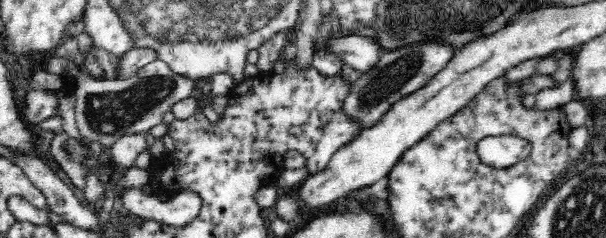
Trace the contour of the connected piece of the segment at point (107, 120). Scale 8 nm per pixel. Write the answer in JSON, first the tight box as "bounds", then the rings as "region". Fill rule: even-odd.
{"bounds":[74,59,194,148],"region":[[[159,59],[141,67],[127,79],[107,81],[83,76],[74,87],[77,128],[89,144],[111,148],[121,136],[145,134],[151,127],[159,125],[163,115],[172,111],[175,103],[193,97],[193,89],[194,80],[173,73],[169,64]]]}

